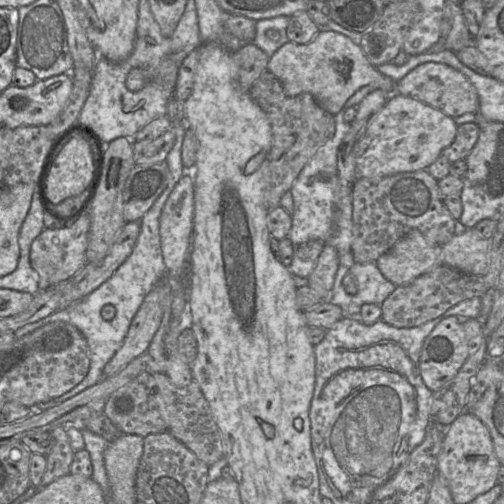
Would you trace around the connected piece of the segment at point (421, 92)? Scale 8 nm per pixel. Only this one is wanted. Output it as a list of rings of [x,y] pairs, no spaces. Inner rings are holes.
[[[426,62],[418,65],[396,81],[395,91],[416,98],[452,118],[475,115],[480,109],[477,90],[469,79],[460,71],[443,63]]]

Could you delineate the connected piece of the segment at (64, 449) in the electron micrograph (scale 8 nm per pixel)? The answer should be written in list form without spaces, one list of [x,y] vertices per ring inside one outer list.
[[[59,426],[50,432],[52,446],[46,455],[47,466],[42,477],[41,486],[46,486],[70,472],[71,463],[74,457],[65,427]]]

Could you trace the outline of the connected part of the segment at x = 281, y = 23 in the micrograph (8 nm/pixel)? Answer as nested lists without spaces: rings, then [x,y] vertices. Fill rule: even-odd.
[[[277,16],[256,21],[254,43],[271,57],[287,41],[288,16]]]

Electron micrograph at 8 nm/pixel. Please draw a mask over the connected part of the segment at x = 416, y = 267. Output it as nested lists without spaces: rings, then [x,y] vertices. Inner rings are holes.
[[[412,229],[379,256],[376,265],[396,287],[405,286],[443,264],[439,246],[429,243],[420,231]]]

